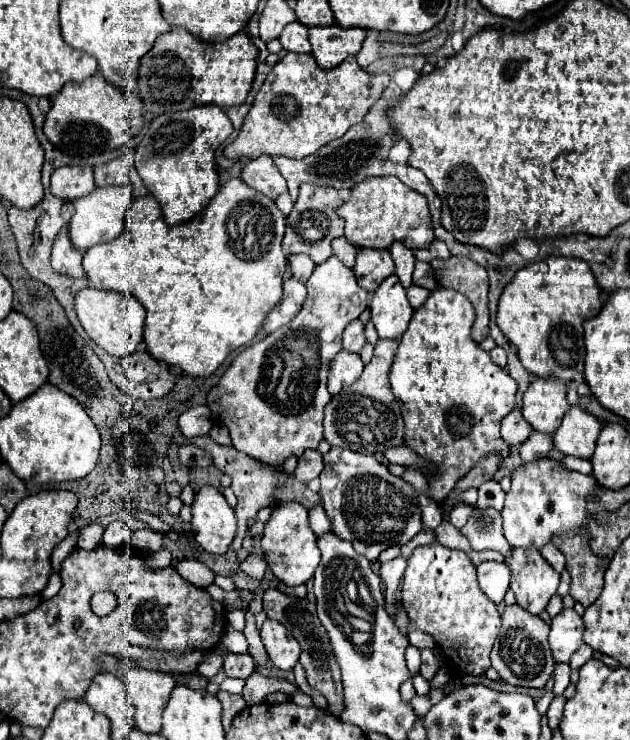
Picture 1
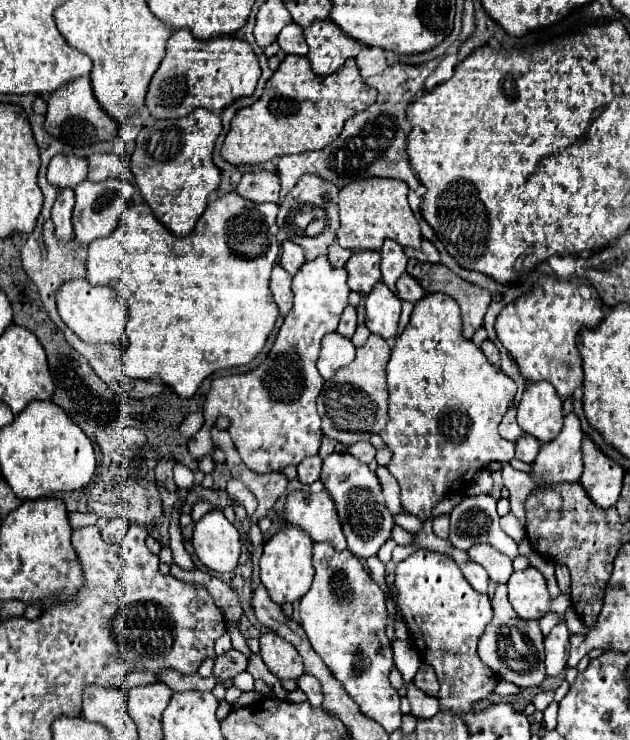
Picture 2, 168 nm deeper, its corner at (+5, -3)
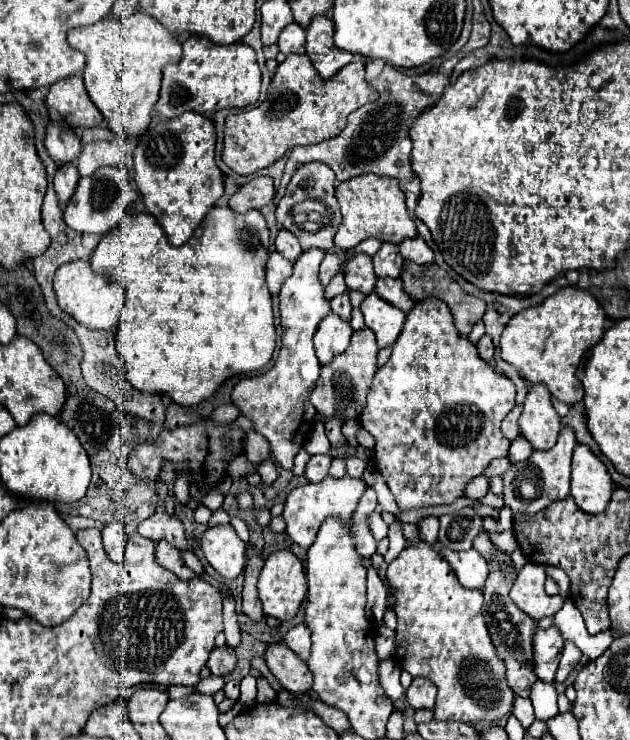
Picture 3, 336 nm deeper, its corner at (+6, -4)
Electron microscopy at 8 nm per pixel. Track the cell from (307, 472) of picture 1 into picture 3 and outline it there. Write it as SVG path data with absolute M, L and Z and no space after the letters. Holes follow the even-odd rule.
M322 454L310 456L304 470L304 476L308 478L308 482L320 482L322 478L326 478L330 462L332 462L332 456L322 456Z

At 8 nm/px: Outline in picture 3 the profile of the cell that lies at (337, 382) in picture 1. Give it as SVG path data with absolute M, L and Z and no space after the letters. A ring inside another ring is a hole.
M328 314L314 334L314 348L320 364L330 364L338 352L344 352L350 346L352 328L348 322L340 320L334 314Z

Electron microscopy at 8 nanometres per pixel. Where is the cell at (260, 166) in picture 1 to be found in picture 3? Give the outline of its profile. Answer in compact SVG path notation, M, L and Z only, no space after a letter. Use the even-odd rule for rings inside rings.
M258 176L248 184L240 186L238 192L230 198L230 208L236 212L246 212L252 208L262 208L274 198L274 182L270 176Z

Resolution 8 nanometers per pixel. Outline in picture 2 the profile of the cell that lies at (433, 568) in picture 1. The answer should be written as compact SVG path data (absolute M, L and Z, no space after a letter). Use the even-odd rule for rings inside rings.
M415 551L401 563L397 563L395 569L395 587L397 587L397 605L403 613L403 619L407 627L411 627L411 643L417 647L421 653L423 661L429 663L439 679L439 709L441 711L451 711L453 715L465 715L473 711L473 705L479 701L485 701L499 679L495 673L479 659L477 655L477 643L491 621L491 601L487 595L477 593L467 579L463 579L463 573L459 571L457 563L453 559L447 559L447 555L439 555L433 551Z

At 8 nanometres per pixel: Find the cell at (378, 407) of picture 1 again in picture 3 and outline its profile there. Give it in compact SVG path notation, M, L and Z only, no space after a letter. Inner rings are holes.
M362 328L362 330L358 330L358 332L352 334L352 342L350 342L350 346L348 346L346 352L338 354L330 364L322 366L320 378L316 380L316 388L310 394L310 402L316 408L316 412L322 416L324 422L332 420L336 416L340 420L344 420L344 422L346 420L358 420L362 416L360 412L364 412L364 408L366 408L366 392L368 392L370 384L372 384L372 378L374 378L376 370L378 370L378 350L380 348L378 348L378 344L374 340L374 332L370 332L370 328Z

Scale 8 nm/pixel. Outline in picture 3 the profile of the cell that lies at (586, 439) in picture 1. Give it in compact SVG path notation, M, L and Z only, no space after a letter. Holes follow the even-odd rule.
M564 426L558 442L550 450L536 450L522 464L512 464L504 474L504 502L516 512L534 514L544 510L554 500L564 500L570 494L570 474L572 474L572 452L576 448L576 434L572 426Z

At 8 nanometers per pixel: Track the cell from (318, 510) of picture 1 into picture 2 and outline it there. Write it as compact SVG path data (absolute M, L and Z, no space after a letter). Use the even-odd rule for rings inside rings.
M323 489L319 493L293 491L285 501L285 519L305 531L311 541L331 541L339 551L347 549L335 501Z

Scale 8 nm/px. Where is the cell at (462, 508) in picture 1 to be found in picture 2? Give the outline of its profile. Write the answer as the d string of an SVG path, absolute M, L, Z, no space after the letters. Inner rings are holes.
M441 515L441 517L433 519L433 533L437 537L447 539L447 535L449 535L449 517L447 515Z

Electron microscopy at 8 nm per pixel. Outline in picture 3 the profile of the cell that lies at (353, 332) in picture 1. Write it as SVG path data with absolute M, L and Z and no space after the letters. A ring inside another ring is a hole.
M340 294L340 296L332 298L332 312L342 320L352 318L352 306L350 306L350 300L348 300L348 294Z

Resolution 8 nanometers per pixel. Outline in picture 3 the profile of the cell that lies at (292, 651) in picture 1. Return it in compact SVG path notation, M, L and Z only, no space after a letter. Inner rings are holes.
M284 642L268 644L264 660L266 660L270 672L284 686L284 690L298 694L298 692L308 692L312 688L310 668Z

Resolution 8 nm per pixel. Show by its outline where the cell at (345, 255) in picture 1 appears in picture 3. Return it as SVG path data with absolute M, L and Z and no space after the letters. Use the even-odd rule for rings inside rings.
M326 252L322 264L320 264L320 278L322 278L322 284L328 284L332 280L332 276L340 270L340 256L336 252Z

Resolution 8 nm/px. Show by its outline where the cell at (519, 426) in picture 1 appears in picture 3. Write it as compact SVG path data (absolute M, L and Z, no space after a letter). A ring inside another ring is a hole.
M514 406L506 418L502 420L502 434L508 438L508 440L514 440L520 436L520 428L518 428L518 418L520 418L520 412L522 412L522 406Z

